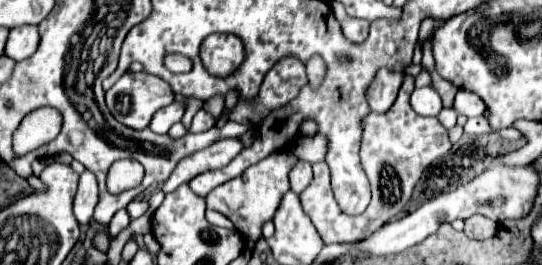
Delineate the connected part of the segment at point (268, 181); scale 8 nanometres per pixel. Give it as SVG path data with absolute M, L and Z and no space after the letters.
M290 149L272 153L270 157L262 159L260 163L248 167L242 175L230 179L228 183L222 183L220 187L216 187L214 191L210 191L206 195L206 205L208 209L216 209L222 215L226 215L234 227L250 241L258 241L262 235L262 225L266 221L274 219L274 213L280 207L282 197L290 191L290 183L288 183L288 173L290 169L296 165L296 155Z

